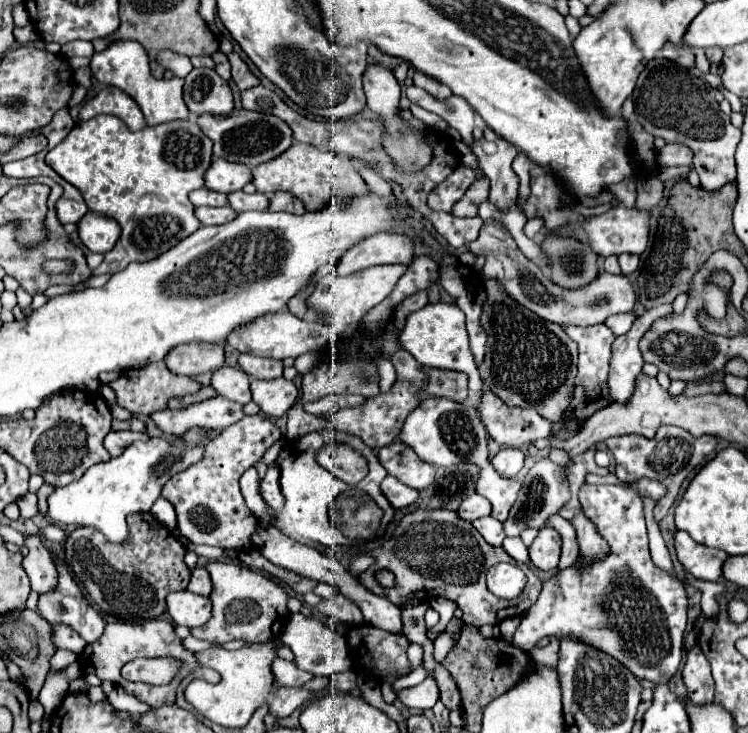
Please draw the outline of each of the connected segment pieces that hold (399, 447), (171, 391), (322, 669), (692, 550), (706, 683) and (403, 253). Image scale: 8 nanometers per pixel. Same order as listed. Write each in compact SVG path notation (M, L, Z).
M395 439L391 445L381 447L377 451L377 457L389 475L419 491L427 489L435 479L435 467L419 459L419 455L399 439Z
M159 361L155 365L147 365L143 369L131 369L127 373L123 373L117 381L109 383L113 387L113 391L117 393L117 403L133 413L141 413L141 415L151 415L155 411L161 411L161 409L167 409L167 401L171 397L177 397L177 395L189 395L189 393L197 393L203 385L197 383L195 379L191 377L181 377L181 375L175 375L167 369L165 361Z
M295 613L289 617L283 633L281 633L281 641L283 645L291 647L293 655L295 655L295 665L315 677L323 675L323 677L331 677L335 673L341 673L341 671L347 671L351 669L351 657L347 661L347 643L345 643L345 637L337 635L335 631L331 631L327 625L323 625L321 621L315 621L315 619L307 619L303 617L301 613Z
M685 531L675 533L675 549L679 563L695 579L717 581L721 577L721 567L727 559L727 553L723 553L721 549L711 549L701 545L693 541L691 535Z
M691 647L687 651L685 667L683 667L683 681L687 685L689 699L693 699L695 705L713 701L715 681L711 677L709 661L705 659L705 655L699 647Z
M377 233L351 247L337 265L337 275L351 275L355 271L373 267L373 265L411 265L413 263L415 237L405 233Z

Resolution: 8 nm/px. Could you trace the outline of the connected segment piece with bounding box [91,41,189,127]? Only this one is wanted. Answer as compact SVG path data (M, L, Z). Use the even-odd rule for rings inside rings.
M117 41L103 53L95 53L91 57L91 71L101 83L119 87L121 91L131 95L141 107L145 123L149 127L175 119L189 119L189 109L183 101L183 79L155 79L149 71L149 57L137 41Z

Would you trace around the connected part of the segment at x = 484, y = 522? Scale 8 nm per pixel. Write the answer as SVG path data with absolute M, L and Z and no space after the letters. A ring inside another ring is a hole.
M481 517L473 523L473 527L485 537L485 541L489 545L495 545L499 547L505 539L505 531L503 531L503 525L495 519L495 517Z

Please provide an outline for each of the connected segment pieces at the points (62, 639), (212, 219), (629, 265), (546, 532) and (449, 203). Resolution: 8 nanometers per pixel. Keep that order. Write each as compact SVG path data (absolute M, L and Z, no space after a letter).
M53 623L51 629L53 629L53 643L57 649L69 649L69 651L75 651L77 655L81 655L81 651L85 649L87 643L75 631L71 631L63 623Z
M225 205L225 207L197 207L195 215L201 221L201 225L221 225L221 223L229 223L231 219L235 219L237 211L231 209L229 205Z
M623 253L623 255L619 255L619 265L621 265L623 275L631 275L639 267L639 255Z
M543 527L535 537L533 545L529 547L531 563L543 571L551 571L557 567L559 553L561 553L561 537L551 527Z
M467 167L455 169L443 183L439 183L427 199L427 205L433 211L451 211L451 207L463 197L463 193L471 187L475 181L475 173L471 173Z

